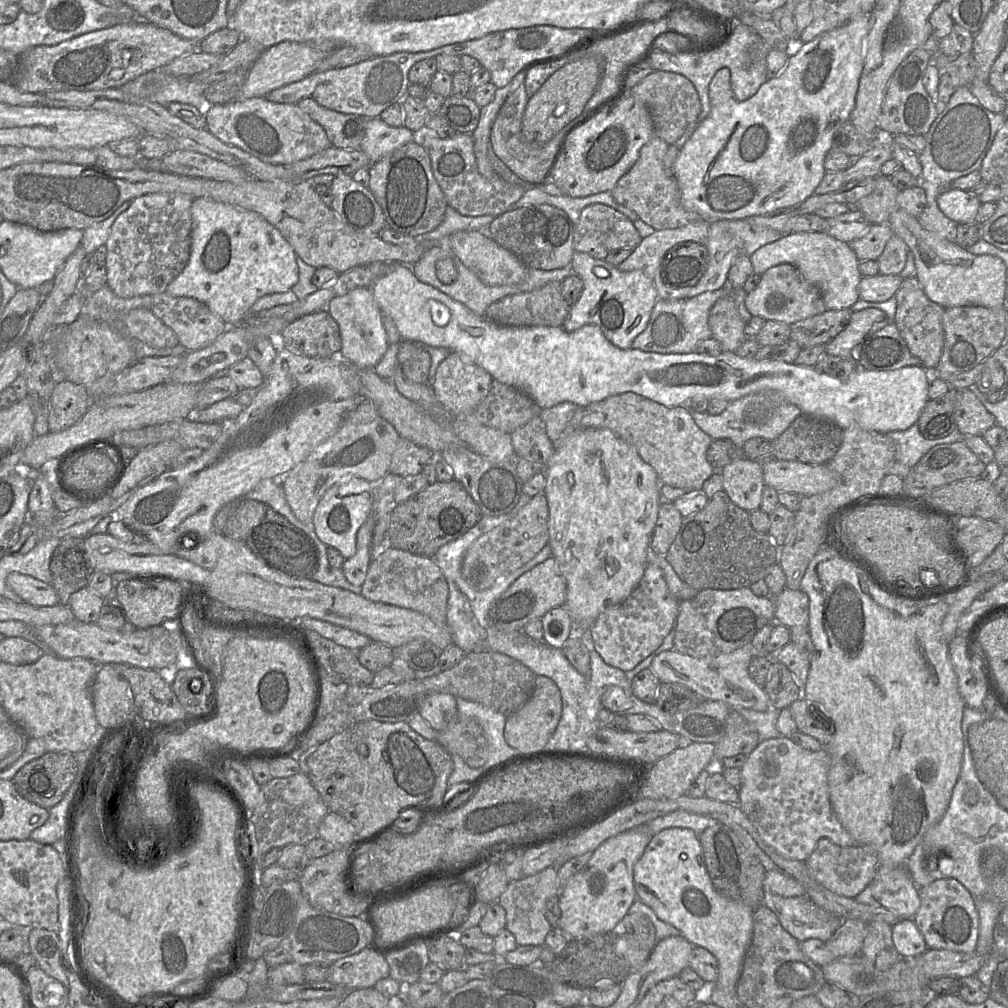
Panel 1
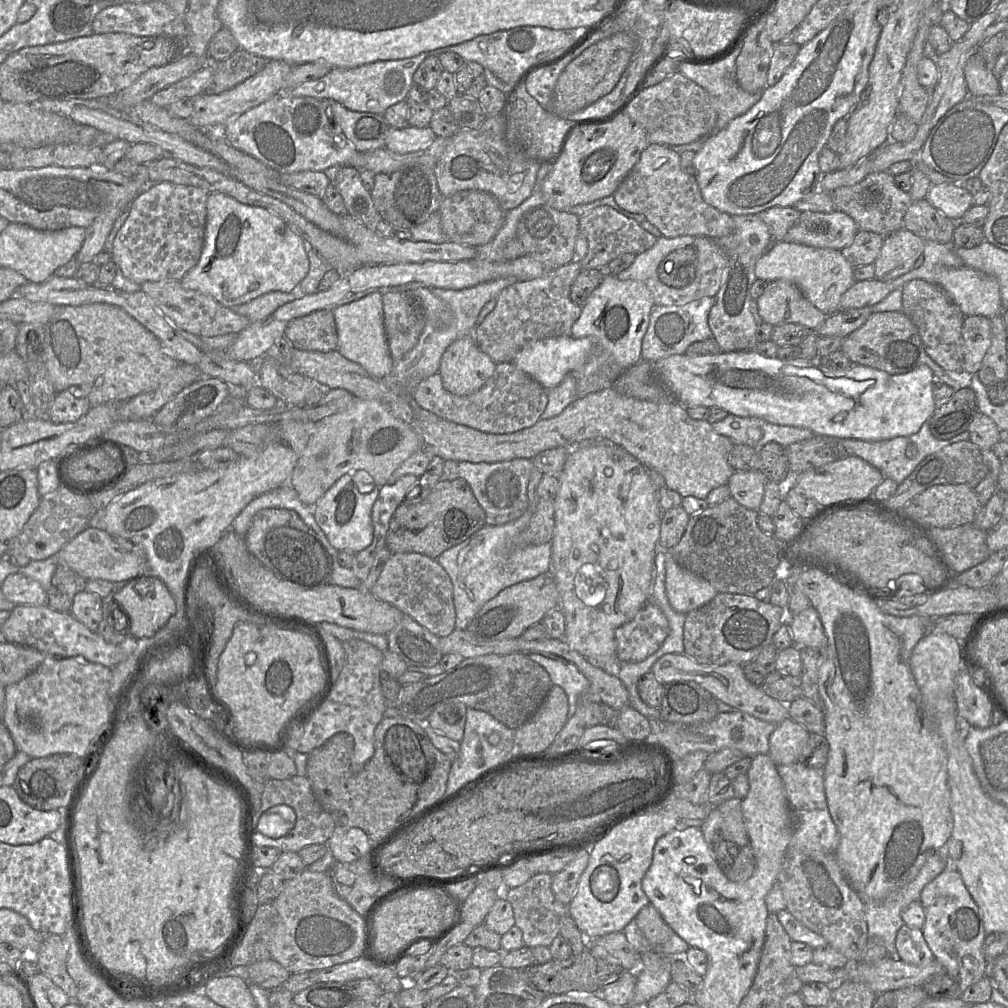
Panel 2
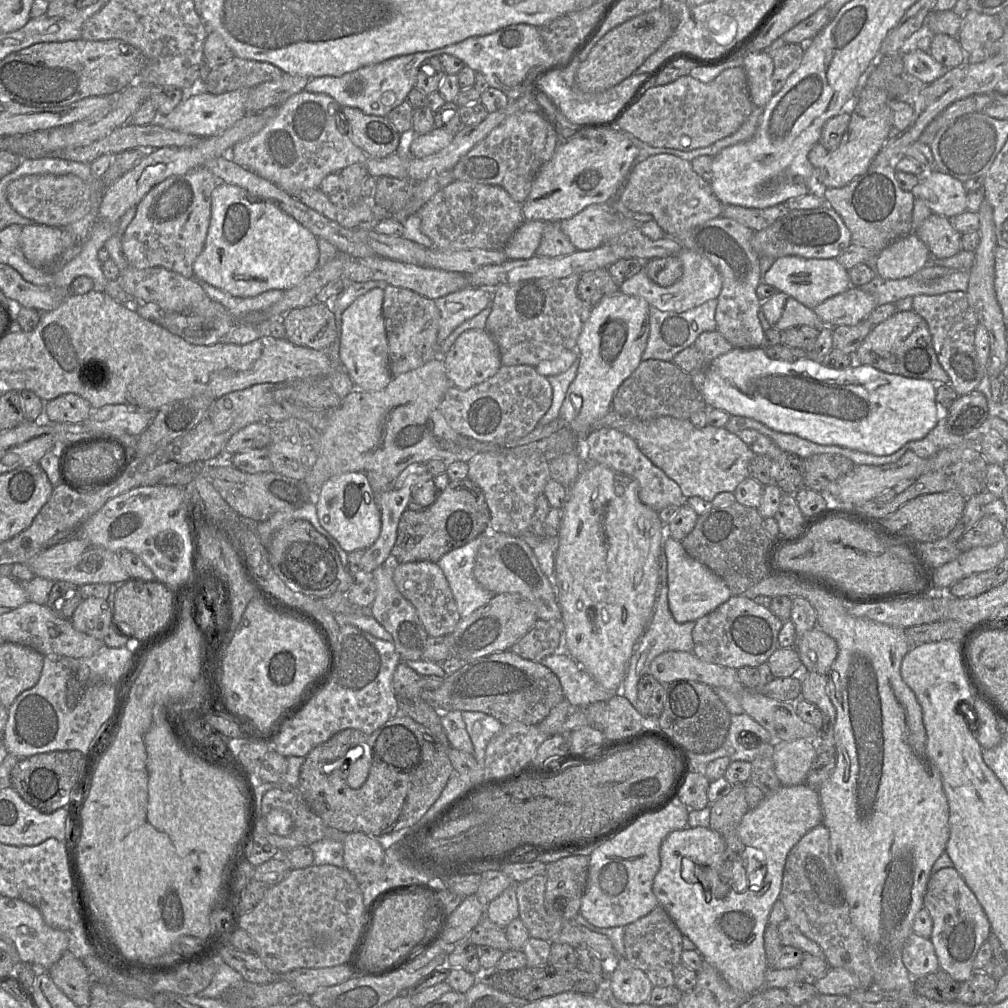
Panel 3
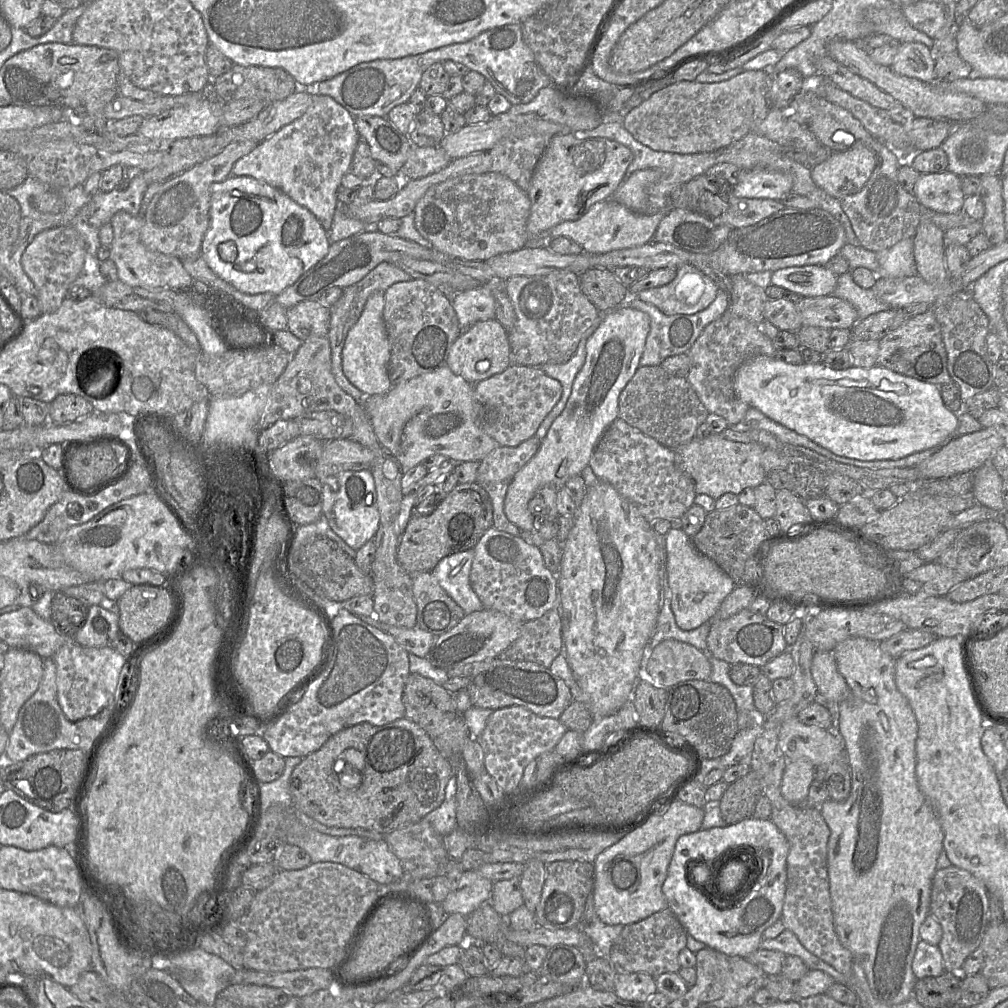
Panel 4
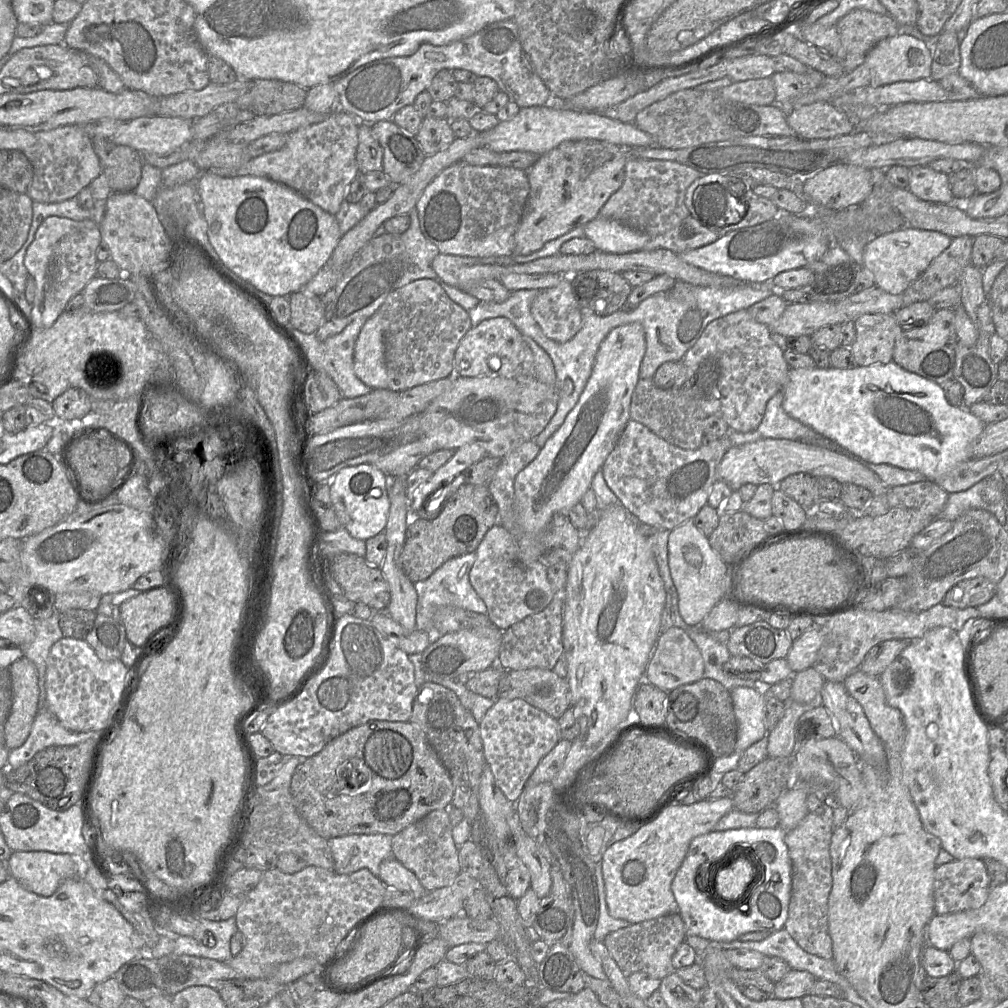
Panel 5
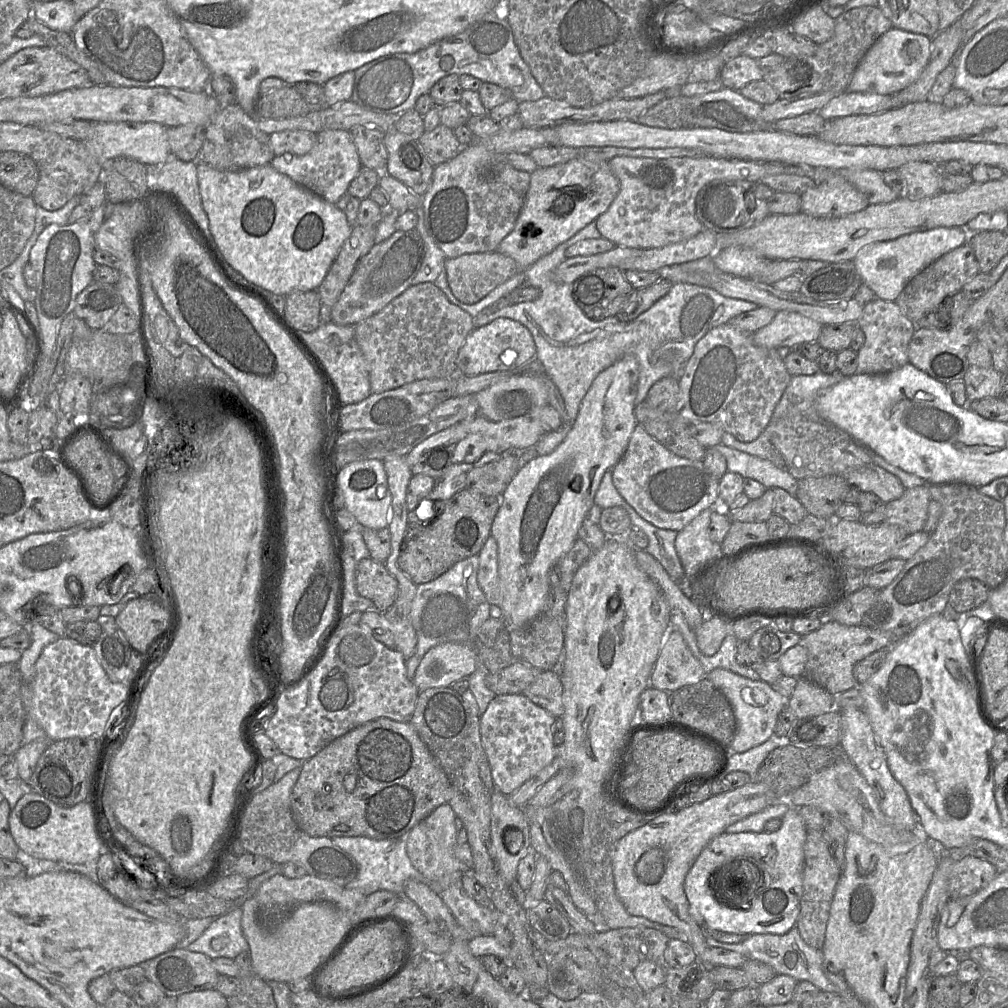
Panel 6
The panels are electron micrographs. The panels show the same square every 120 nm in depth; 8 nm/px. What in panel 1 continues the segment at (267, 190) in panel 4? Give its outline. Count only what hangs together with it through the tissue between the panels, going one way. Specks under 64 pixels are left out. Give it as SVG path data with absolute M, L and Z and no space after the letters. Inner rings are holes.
M196 198L191 206L191 252L187 266L166 288L173 297L194 298L209 307L228 327L239 326L253 304L261 297L286 293L298 282L299 268L293 247L261 215L241 210L209 198Z

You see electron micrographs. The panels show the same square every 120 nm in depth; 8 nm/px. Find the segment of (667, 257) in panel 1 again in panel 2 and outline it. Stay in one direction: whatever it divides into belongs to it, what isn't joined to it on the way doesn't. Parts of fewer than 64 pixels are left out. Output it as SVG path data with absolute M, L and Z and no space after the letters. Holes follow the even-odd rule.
M693 246L670 252L659 263L657 273L660 281L673 288L688 286L695 278L697 254Z

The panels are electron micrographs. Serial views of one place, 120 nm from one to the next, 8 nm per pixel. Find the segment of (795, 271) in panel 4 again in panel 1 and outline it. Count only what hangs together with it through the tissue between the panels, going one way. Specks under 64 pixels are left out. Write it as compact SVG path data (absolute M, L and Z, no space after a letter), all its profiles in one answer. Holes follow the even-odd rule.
M825 232L787 233L759 248L751 256L751 263L754 274L760 276L776 265L794 265L806 280L820 289L827 310L847 309L859 299L858 286L862 278L860 261L848 243Z

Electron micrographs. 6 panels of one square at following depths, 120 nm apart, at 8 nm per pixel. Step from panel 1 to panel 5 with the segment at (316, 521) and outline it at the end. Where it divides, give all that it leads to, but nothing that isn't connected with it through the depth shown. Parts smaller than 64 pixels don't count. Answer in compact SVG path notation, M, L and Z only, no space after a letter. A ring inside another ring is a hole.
M372 463L341 469L331 480L330 499L341 525L352 537L366 541L385 530L390 510L389 478Z

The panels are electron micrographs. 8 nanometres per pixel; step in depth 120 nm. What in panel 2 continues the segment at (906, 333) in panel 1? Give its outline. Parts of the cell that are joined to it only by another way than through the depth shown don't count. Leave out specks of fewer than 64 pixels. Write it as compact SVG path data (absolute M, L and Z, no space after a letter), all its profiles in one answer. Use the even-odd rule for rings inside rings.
M914 279L902 288L902 311L916 326L924 349L930 358L948 371L963 373L962 326L965 315L937 284Z

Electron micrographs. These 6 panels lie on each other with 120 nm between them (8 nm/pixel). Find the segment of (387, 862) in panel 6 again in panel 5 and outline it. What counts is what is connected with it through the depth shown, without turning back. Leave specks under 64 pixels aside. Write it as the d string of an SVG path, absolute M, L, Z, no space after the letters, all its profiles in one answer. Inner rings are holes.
M351 834L328 839L334 870L339 874L351 874L367 868L378 876L380 864L393 857L392 837L386 834Z

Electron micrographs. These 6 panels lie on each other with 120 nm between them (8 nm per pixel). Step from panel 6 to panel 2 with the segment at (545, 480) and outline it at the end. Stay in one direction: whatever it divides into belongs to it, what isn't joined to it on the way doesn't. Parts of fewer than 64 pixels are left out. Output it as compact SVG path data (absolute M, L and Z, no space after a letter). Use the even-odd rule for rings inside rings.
M607 266L600 269L604 274L603 280L588 297L582 307L580 317L571 329L572 337L591 337L600 349L593 354L592 360L588 361L577 373L573 373L576 374L576 388L579 398L605 388L611 388L613 382L623 371L642 360L642 340L649 325L650 314L655 306L653 296L644 283L637 280L619 280L617 276L608 273Z

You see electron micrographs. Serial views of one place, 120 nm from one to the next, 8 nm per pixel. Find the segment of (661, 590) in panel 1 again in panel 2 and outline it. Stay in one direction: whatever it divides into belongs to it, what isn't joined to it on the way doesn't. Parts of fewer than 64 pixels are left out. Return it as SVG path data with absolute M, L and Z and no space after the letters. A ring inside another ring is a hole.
M648 601L630 621L615 630L618 661L643 661L660 648L669 629L669 622L661 609Z

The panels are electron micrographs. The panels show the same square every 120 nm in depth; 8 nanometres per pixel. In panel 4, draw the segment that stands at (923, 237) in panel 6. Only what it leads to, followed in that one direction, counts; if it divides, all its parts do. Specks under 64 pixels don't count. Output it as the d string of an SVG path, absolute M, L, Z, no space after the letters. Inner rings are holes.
M906 238L877 253L880 276L909 277L917 275L913 238Z

